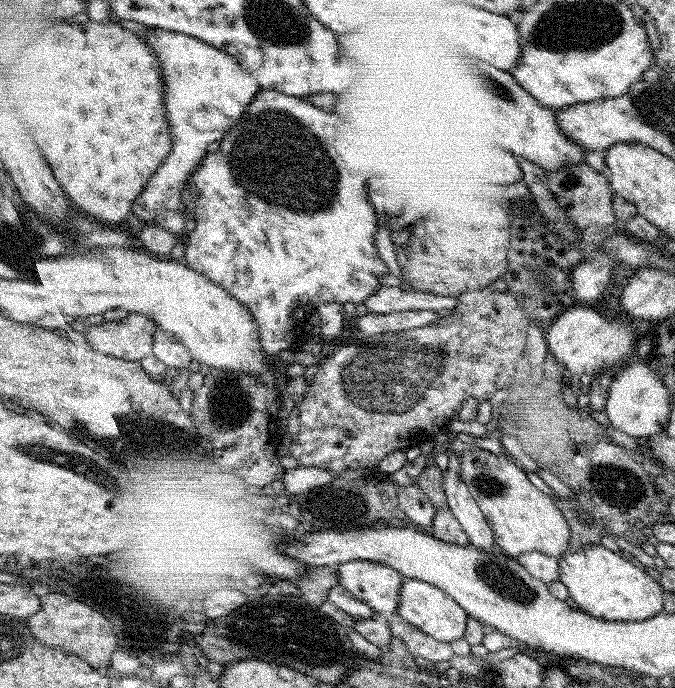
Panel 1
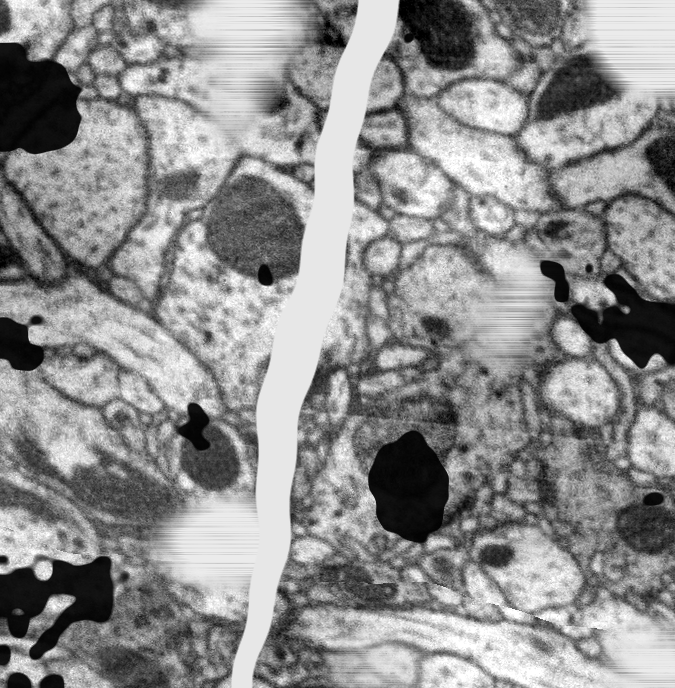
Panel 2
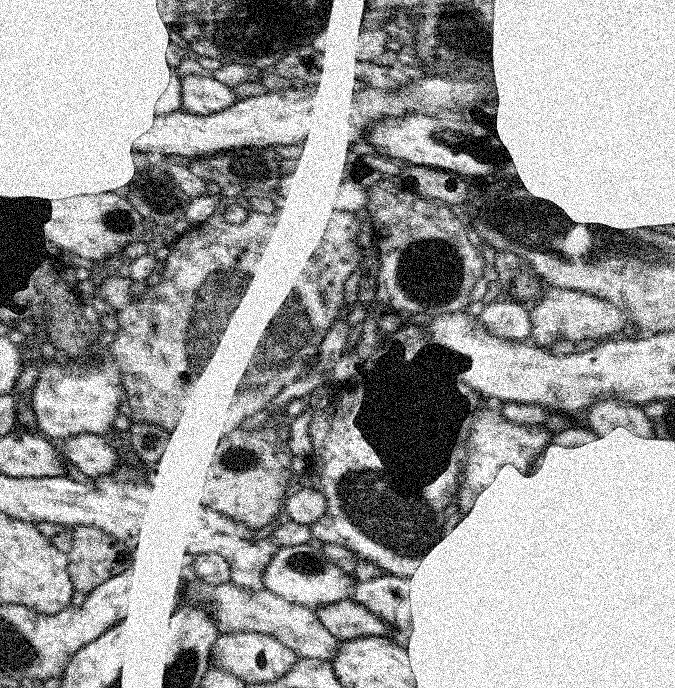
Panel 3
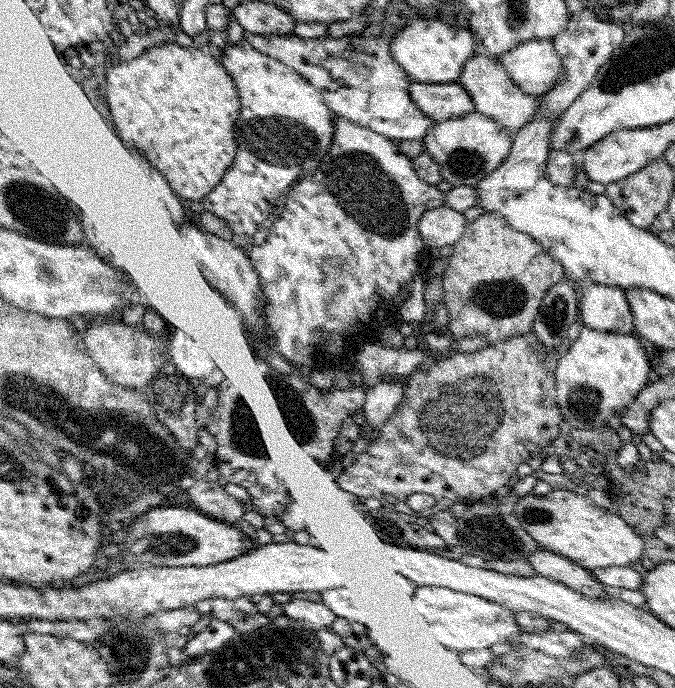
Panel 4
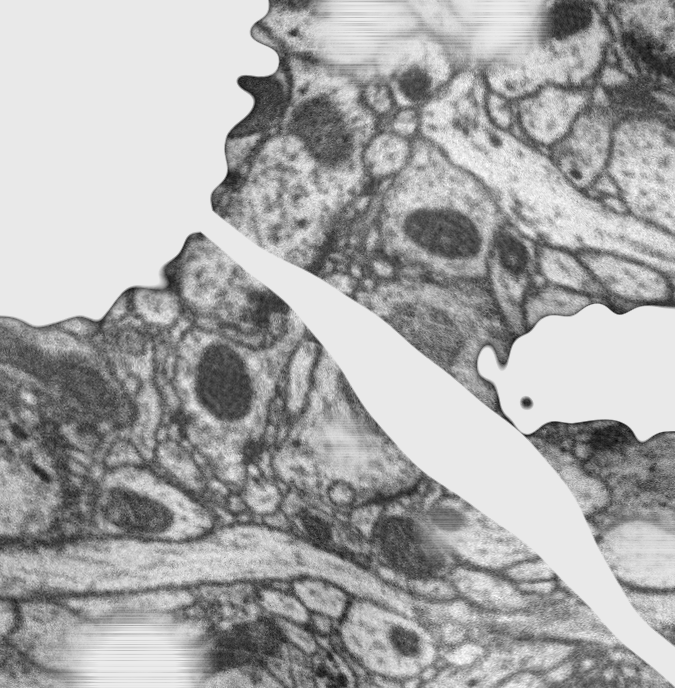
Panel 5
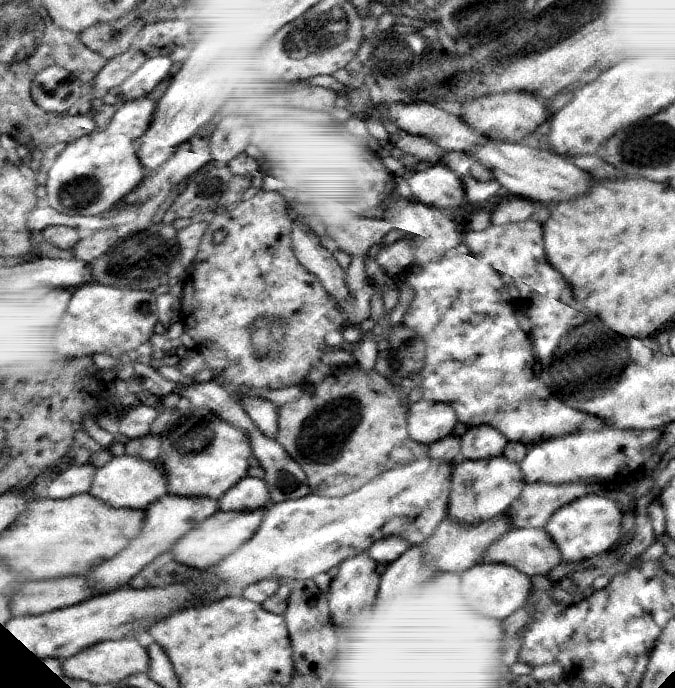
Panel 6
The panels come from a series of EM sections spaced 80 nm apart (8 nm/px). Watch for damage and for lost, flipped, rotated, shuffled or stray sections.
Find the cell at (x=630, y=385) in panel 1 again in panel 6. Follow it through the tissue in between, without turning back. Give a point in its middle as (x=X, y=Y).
(x=127, y=483)

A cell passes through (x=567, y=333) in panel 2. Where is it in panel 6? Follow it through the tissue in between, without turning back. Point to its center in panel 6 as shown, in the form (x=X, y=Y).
(x=249, y=493)

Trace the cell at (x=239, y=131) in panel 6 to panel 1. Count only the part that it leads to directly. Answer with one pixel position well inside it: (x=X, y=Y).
(x=297, y=480)

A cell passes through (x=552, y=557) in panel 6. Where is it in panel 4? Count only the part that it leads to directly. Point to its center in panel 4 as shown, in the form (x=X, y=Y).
(x=495, y=92)

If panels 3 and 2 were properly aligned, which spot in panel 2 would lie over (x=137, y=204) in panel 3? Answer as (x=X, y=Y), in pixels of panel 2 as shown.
(x=466, y=566)

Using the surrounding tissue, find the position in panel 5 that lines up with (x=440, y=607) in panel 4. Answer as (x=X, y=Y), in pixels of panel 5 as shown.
(x=378, y=631)

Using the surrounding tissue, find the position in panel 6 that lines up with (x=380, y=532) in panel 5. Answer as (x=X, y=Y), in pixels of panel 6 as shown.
(x=168, y=247)

